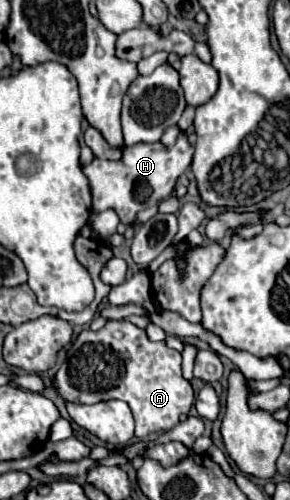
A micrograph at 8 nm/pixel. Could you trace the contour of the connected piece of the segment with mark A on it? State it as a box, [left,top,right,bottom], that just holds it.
[53,319,195,439]

